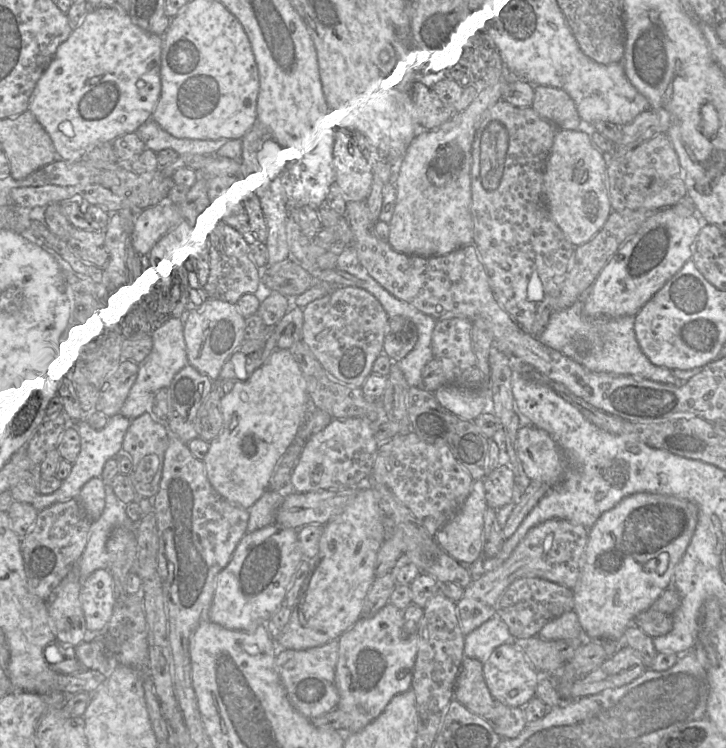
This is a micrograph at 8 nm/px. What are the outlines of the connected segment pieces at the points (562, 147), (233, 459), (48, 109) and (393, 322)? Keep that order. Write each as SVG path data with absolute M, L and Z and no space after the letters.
M557 128L545 163L543 196L553 221L574 247L593 238L612 212L607 165L607 155L593 144L589 128Z
M276 348L266 362L246 381L236 381L231 391L220 398L222 426L203 458L206 476L213 489L228 502L249 509L270 488L270 480L278 461L305 422L309 408L307 383L289 349Z
M118 5L88 12L82 24L59 45L29 100L28 109L49 134L59 159L81 160L92 148L135 132L152 119L161 93L161 52L162 37L134 24Z
M388 317L382 353L389 356L392 362L399 361L414 348L417 340L418 330L410 318Z

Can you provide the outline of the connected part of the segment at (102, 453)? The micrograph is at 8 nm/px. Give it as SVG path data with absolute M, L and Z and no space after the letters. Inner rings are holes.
M122 414L108 417L106 425L101 429L92 428L86 420L74 421L73 426L80 436L80 450L72 463L69 475L62 480L60 487L49 494L38 494L31 502L38 511L61 501L77 498L81 487L91 478L101 476L105 462L114 456L118 456L122 450L122 441L131 420Z

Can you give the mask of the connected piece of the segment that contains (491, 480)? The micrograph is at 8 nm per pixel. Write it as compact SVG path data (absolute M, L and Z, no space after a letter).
M500 464L483 478L488 507L498 510L514 500L515 473L508 464Z

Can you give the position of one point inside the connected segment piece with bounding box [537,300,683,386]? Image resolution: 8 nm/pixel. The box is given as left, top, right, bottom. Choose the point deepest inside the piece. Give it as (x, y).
(609, 345)

